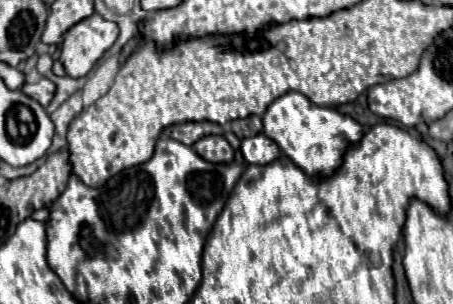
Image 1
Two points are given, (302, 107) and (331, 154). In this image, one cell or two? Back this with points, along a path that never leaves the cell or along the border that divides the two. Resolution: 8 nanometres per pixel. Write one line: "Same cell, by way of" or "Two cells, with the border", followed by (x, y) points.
Same cell, by way of (329, 148)

